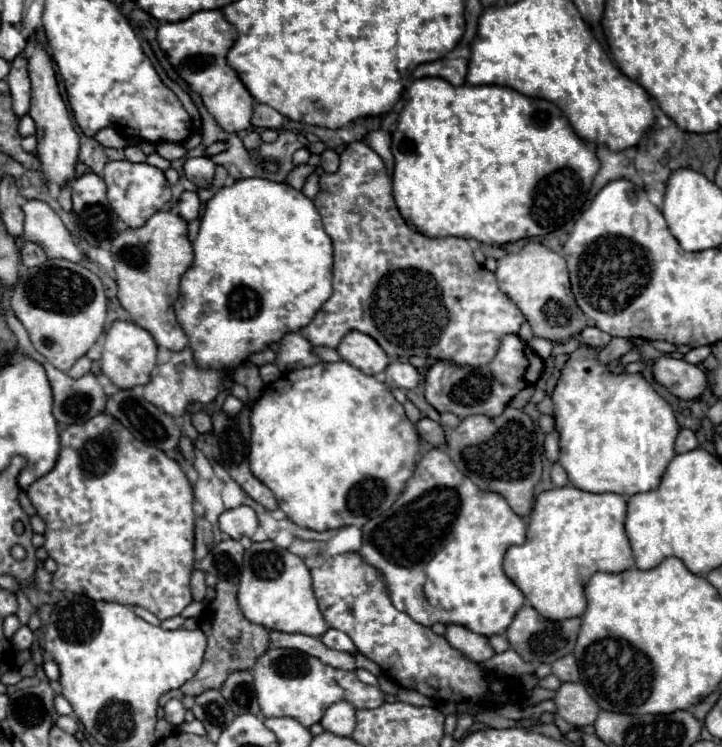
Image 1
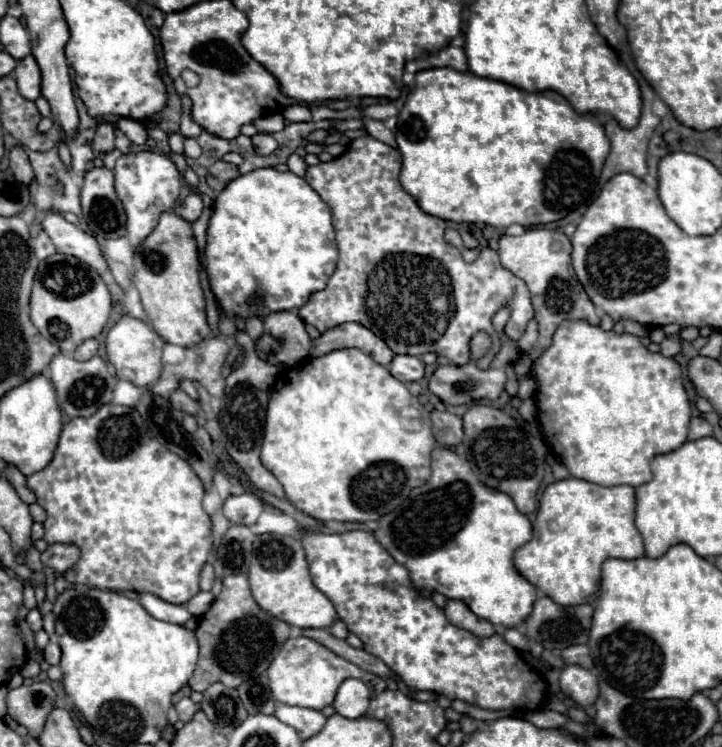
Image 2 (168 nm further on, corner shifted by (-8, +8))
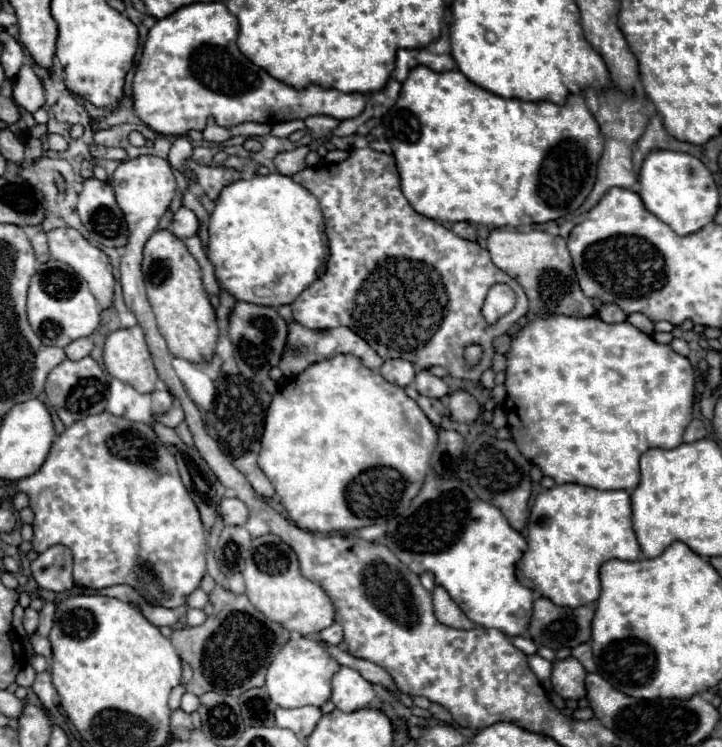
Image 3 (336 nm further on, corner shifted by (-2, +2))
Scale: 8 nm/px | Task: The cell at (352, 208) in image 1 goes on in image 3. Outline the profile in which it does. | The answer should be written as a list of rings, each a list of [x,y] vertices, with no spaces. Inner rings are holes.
[[[370,146],[354,148],[344,162],[304,168],[294,174],[292,180],[302,184],[318,198],[330,246],[326,274],[320,276],[318,282],[308,286],[292,304],[294,320],[310,330],[346,326],[360,338],[364,338],[384,360],[402,358],[418,368],[442,366],[452,378],[478,382],[482,372],[492,366],[496,354],[494,340],[506,334],[528,312],[528,300],[522,286],[518,286],[514,278],[492,264],[488,250],[480,248],[476,242],[458,238],[452,230],[444,228],[432,218],[418,214],[410,206],[400,190],[400,178],[392,154],[376,152]],[[498,282],[512,286],[512,290],[516,292],[516,306],[494,326],[488,326],[482,316],[482,304],[488,290]],[[472,342],[484,348],[484,358],[478,366],[466,368],[462,350]]]

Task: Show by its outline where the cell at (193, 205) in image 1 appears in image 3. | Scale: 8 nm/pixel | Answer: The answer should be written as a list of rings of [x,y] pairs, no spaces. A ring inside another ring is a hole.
[[[182,206],[180,210],[174,212],[174,220],[170,224],[170,232],[174,236],[178,236],[178,238],[190,238],[190,236],[194,236],[198,232],[198,226],[200,224],[198,224],[196,214]]]

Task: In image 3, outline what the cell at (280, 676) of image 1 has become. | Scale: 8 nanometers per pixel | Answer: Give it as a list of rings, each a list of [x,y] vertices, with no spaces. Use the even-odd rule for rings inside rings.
[[[302,636],[288,640],[274,656],[274,662],[268,666],[266,674],[266,690],[270,694],[270,700],[280,708],[322,706],[330,698],[330,680],[338,670],[338,662],[326,654],[326,648],[320,642],[312,642]]]

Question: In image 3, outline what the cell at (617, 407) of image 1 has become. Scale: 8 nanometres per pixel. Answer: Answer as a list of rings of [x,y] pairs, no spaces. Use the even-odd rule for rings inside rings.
[[[536,318],[530,324],[526,324],[514,338],[512,350],[506,354],[508,366],[506,366],[506,390],[508,396],[504,400],[504,410],[508,416],[508,428],[512,432],[514,442],[518,444],[520,452],[532,462],[538,464],[540,470],[554,478],[556,484],[580,484],[590,486],[596,490],[634,490],[640,482],[640,470],[638,460],[648,448],[674,448],[682,444],[682,434],[692,420],[692,404],[694,404],[694,370],[688,362],[688,358],[676,354],[670,350],[670,346],[658,344],[652,340],[652,336],[640,332],[638,328],[630,326],[630,322],[622,324],[606,324],[600,318]]]

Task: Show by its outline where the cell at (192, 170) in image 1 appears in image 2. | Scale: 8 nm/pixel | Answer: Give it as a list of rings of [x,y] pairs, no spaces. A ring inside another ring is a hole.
[[[216,162],[216,164],[212,164],[210,168],[208,168],[208,176],[206,176],[206,182],[208,182],[208,186],[214,190],[214,192],[220,192],[230,180],[234,180],[234,178],[238,178],[240,176],[240,172],[238,172],[238,168],[234,166],[234,164],[228,164],[228,162]]]

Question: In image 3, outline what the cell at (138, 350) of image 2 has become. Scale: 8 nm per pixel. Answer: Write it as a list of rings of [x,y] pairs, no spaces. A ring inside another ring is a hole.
[[[140,326],[120,328],[108,334],[104,344],[104,366],[116,380],[130,384],[136,392],[152,392],[158,374]]]

